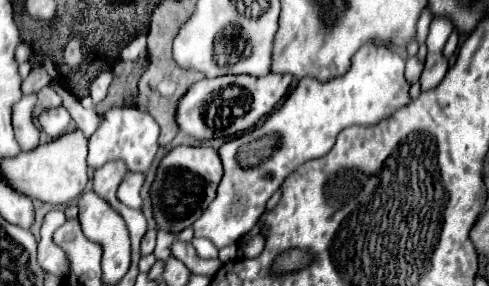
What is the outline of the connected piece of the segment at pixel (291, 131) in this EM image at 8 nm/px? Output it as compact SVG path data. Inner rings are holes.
M376 44L362 46L352 56L350 70L334 80L320 82L316 78L302 78L286 102L262 126L218 148L224 176L214 202L194 224L196 238L208 238L216 248L236 244L256 224L268 198L298 166L328 154L340 130L352 124L370 126L392 116L410 102L408 90L404 60L390 48Z

